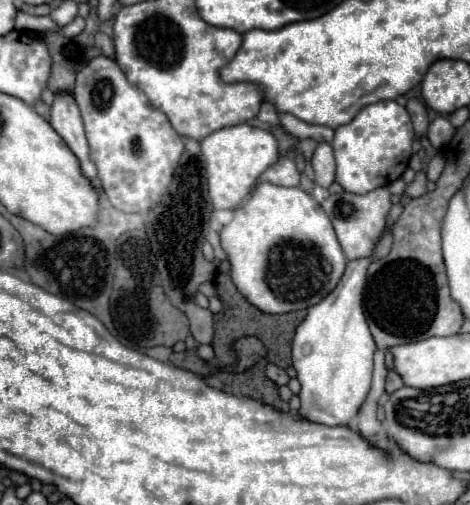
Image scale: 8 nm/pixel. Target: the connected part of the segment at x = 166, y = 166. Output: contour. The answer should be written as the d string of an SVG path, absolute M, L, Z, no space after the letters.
M106 56L92 58L76 74L74 98L82 112L90 156L98 168L98 176L108 202L122 212L140 212L140 214L148 212L154 204L158 204L160 196L168 190L172 174L184 152L184 140L176 134L176 130L170 126L168 118L162 112L148 108L144 94L136 86L130 86L118 64Z

